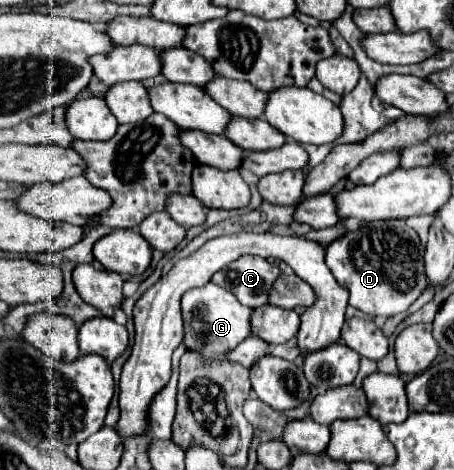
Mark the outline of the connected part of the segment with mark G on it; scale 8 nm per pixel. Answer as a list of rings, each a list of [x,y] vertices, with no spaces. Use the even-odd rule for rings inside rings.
[[[209,282],[201,288],[191,288],[183,300],[183,326],[185,326],[185,338],[183,344],[187,350],[199,352],[203,356],[203,362],[209,364],[213,360],[223,360],[231,348],[235,348],[239,342],[245,340],[245,336],[251,334],[251,308],[239,304],[239,300],[225,288]]]

